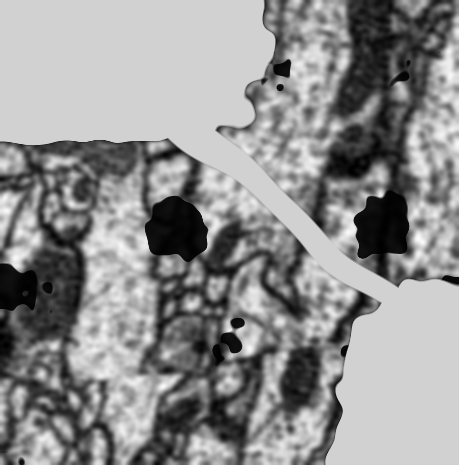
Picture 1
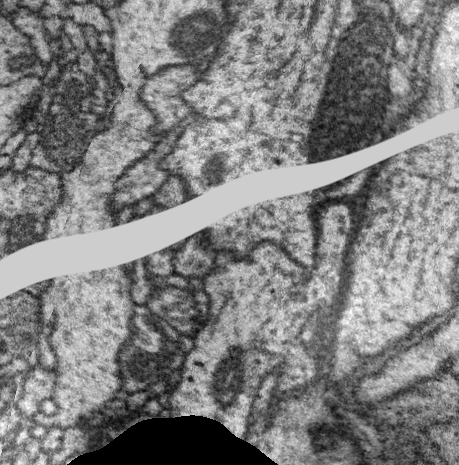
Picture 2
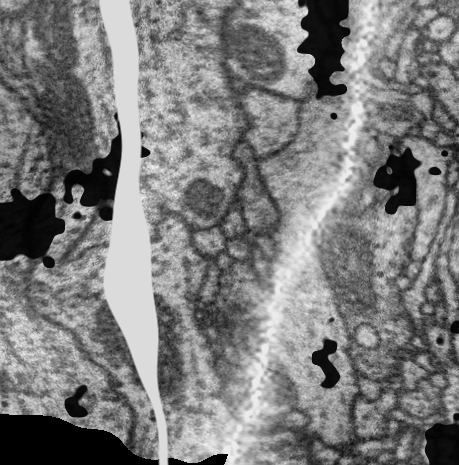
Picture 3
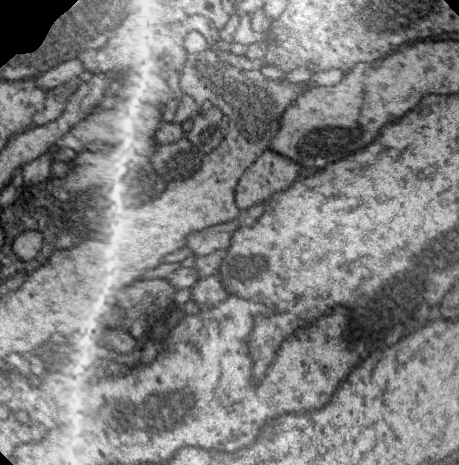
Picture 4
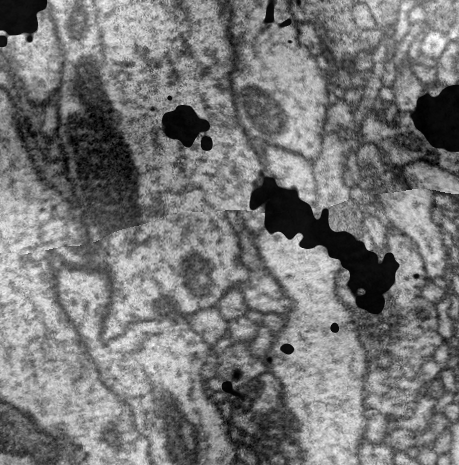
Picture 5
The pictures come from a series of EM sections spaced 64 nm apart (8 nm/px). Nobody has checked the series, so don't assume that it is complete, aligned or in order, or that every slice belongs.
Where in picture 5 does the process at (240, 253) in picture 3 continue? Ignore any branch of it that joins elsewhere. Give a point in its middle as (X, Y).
(241, 329)

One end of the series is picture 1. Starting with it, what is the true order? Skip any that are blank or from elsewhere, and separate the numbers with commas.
1, 4, 3, 5, 2

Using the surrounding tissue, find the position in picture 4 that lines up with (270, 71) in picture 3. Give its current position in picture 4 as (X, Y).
(300, 148)

